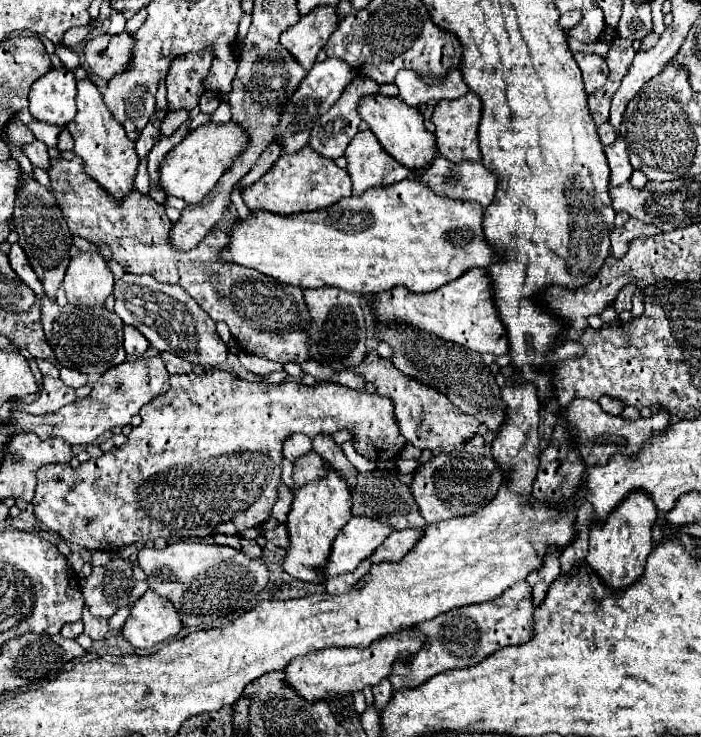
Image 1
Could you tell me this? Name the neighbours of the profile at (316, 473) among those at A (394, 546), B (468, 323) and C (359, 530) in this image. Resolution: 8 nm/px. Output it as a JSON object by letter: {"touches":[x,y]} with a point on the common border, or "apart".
{"A":"apart","B":"apart","C":"apart"}

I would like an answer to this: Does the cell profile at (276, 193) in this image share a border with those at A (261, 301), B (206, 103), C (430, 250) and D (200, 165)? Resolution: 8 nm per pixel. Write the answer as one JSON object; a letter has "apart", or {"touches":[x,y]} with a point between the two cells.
{"A":"apart","B":"apart","C":{"touches":[301,211]},"D":"apart"}

